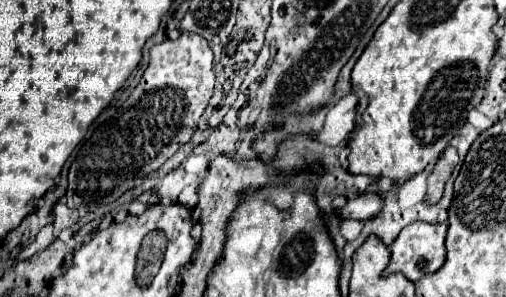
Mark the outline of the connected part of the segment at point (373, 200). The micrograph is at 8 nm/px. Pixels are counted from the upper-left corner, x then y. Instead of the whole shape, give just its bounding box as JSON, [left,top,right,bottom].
[339,192,383,220]

